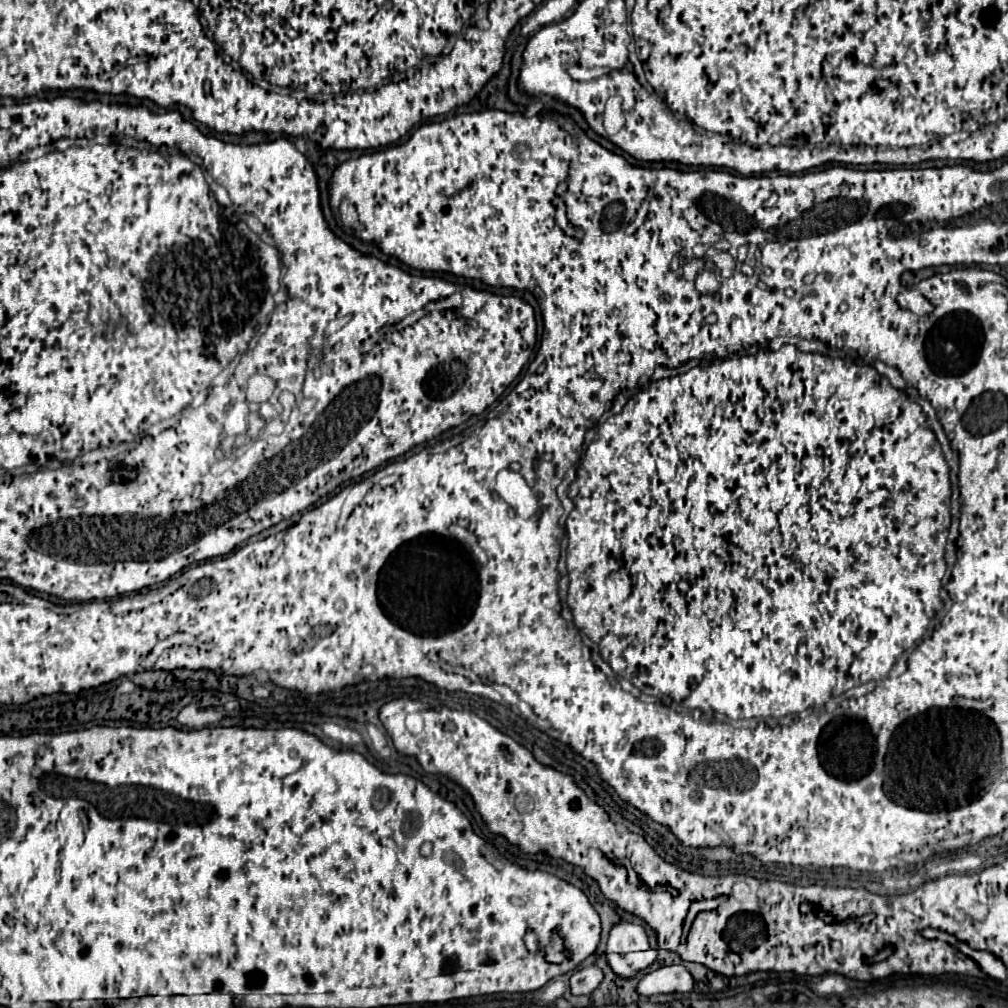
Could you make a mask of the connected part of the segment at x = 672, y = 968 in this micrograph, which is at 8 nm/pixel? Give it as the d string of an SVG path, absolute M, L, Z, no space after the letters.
M667 965L659 967L641 977L637 983L639 995L657 995L657 993L687 993L693 989L693 977L685 971L683 965Z

